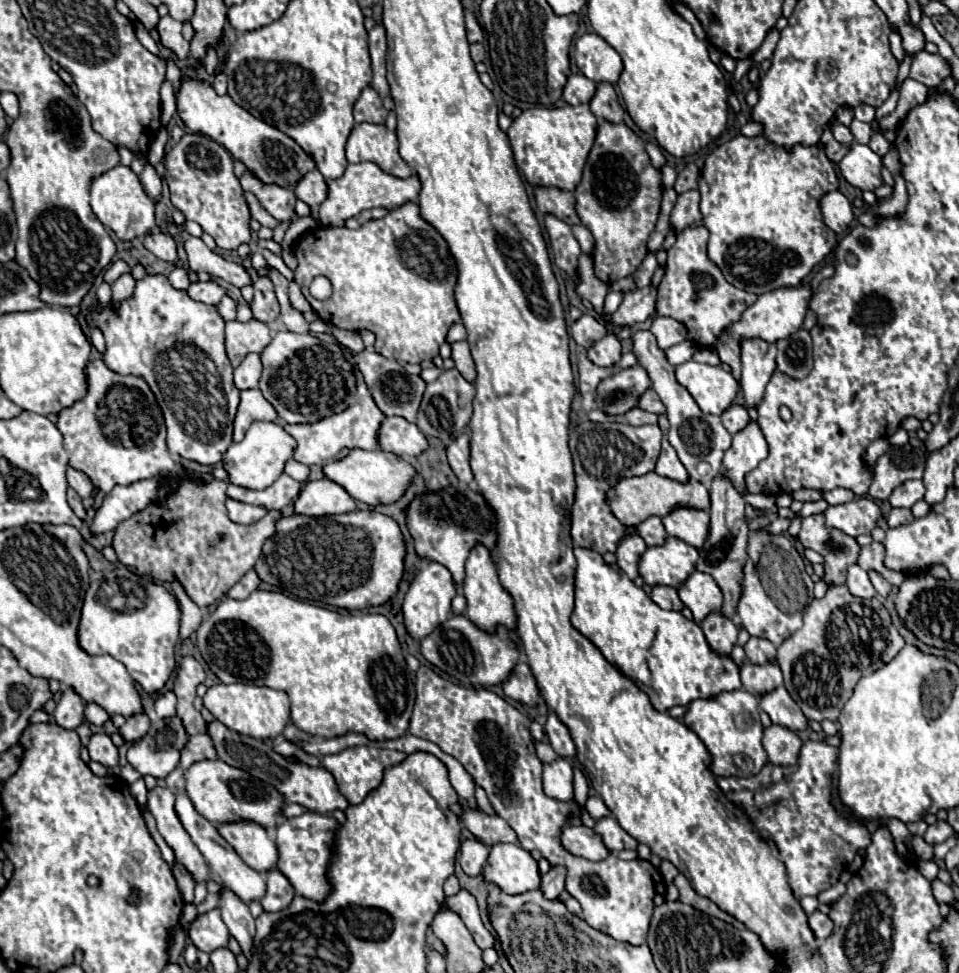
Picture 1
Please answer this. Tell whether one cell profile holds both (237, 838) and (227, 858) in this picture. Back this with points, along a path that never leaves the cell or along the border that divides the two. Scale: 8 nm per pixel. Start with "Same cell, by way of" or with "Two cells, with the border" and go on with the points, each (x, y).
Two cells, with the border (217, 826), (221, 837), (235, 849), (239, 857), (247, 865), (250, 865), (251, 869), (265, 875)

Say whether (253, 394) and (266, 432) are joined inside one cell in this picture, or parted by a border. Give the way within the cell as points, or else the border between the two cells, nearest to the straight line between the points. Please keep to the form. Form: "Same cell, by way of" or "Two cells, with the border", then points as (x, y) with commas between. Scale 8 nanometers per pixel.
Two cells, with the border (233, 443), (240, 443), (254, 422), (281, 423)

